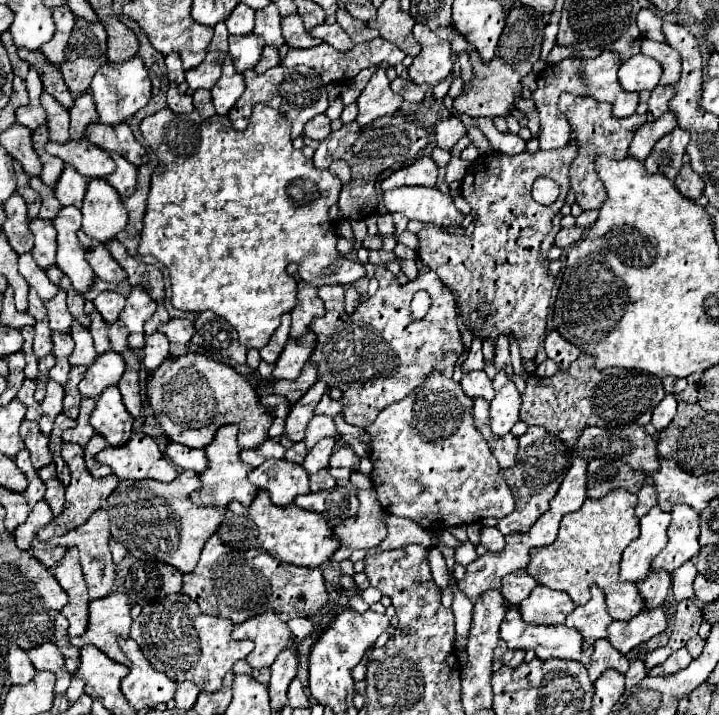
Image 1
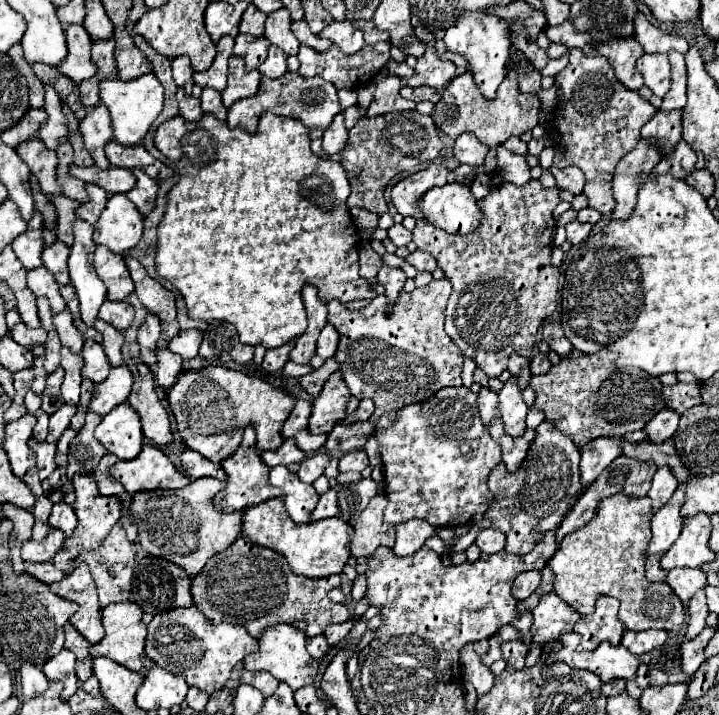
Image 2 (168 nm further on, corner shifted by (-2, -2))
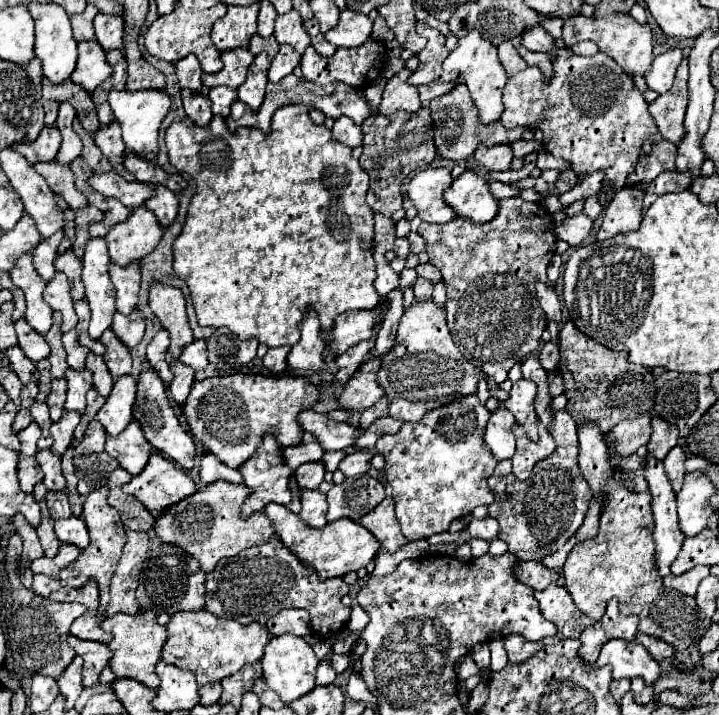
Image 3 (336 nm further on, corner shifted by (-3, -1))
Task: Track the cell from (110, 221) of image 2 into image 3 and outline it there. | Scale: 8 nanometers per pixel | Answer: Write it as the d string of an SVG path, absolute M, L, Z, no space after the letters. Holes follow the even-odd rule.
M134 209L128 221L112 227L106 237L112 261L116 265L138 263L142 257L146 257L158 247L162 231L164 229L160 227L156 215L150 209Z

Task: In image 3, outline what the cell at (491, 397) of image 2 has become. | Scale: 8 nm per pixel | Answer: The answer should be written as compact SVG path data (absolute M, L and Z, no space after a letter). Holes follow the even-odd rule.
M500 403L500 409L496 413L492 413L492 417L488 421L484 441L498 461L512 459L516 453L516 439L512 435L514 423L516 423L514 415L508 409L504 409L502 403Z

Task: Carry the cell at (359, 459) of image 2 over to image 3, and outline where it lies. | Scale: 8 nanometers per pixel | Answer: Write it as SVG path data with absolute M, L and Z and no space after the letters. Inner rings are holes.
M366 449L354 451L354 453L346 455L346 459L342 459L342 463L340 463L338 469L340 469L346 477L364 475L364 473L368 473L368 469L370 469L372 457L374 457L374 453L372 453L372 451L366 451Z

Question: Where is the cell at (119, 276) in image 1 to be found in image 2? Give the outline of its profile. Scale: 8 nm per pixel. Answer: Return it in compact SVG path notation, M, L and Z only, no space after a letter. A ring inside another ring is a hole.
M97 244L93 252L93 266L107 286L109 300L123 300L129 292L133 292L133 280L127 272L123 254L113 254L105 246Z

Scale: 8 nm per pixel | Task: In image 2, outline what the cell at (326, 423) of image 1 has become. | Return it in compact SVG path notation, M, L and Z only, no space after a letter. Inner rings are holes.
M339 422L331 430L331 434L327 436L327 442L323 444L323 448L327 452L339 450L343 454L353 452L353 450L361 450L365 444L365 438L369 434L373 434L373 428L375 426L371 426L371 422L353 422L353 424Z

